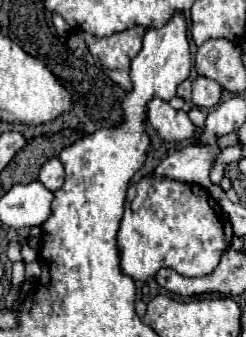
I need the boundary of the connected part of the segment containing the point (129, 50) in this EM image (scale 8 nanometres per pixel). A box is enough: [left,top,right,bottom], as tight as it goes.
[85,26,143,90]

